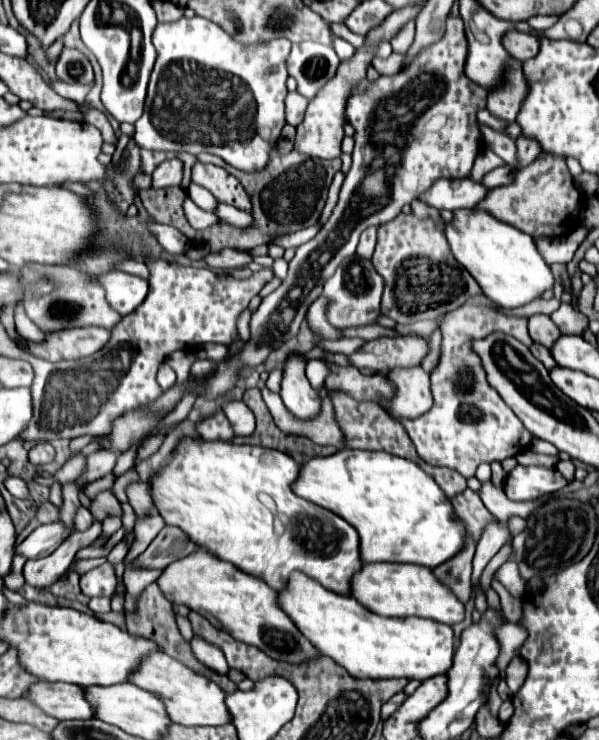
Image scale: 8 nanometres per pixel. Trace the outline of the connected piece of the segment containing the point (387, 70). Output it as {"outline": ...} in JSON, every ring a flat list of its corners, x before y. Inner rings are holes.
{"outline":[[392,53,388,59,374,59,372,61,372,65,374,65,374,69,380,73,380,75,392,75,392,73,396,73,396,71,400,71,402,69,402,63,404,63,404,59,406,59,406,55,402,55,402,53]]}

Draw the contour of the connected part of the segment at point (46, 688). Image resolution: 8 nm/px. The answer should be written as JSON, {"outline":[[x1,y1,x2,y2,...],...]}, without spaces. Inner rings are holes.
{"outline":[[42,681,42,683,36,683,36,687,30,687,30,693,26,697,32,699,48,715,62,721,94,717,92,705,88,703,84,689,72,683]]}

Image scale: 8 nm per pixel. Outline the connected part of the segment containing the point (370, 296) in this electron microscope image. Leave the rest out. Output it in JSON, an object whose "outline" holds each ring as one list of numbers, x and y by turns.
{"outline":[[358,255,344,259,340,267,334,271,334,275,324,283,322,297,328,301,326,307,326,319,332,327,344,329,350,325,374,325,378,323,380,303,382,303,382,291,384,291,384,277,372,267,370,259,360,259]]}

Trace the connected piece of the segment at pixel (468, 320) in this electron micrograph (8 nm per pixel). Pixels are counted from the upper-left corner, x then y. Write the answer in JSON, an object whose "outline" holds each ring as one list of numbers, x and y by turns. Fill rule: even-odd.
{"outline":[[478,295,466,301,462,307,446,313,440,325,442,353,438,365,432,369,434,407,416,419,396,419,402,423,424,461,438,467,450,467,464,477,474,477,480,463,494,463,506,457,516,457,520,451,528,449,534,439,524,429,520,419,508,409,498,391,490,387,482,359,472,349,472,341,484,339,484,335,496,331,516,337,526,347,532,345,526,319,500,315,492,307,494,303,490,303,484,295],[522,437,526,437,526,447]]}

